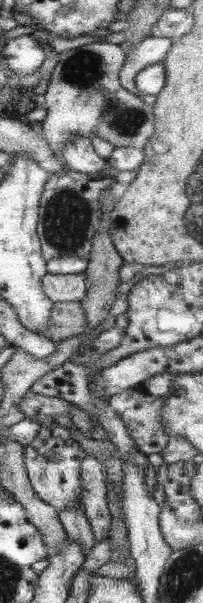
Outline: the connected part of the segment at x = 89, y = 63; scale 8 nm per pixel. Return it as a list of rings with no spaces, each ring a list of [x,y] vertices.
[[[92,42],[81,45],[76,49],[65,50],[60,53],[60,59],[49,79],[45,97],[47,104],[47,116],[41,124],[43,135],[47,145],[55,151],[57,157],[61,157],[61,149],[67,141],[85,137],[91,140],[93,136],[101,137],[115,148],[135,147],[143,149],[153,136],[155,131],[155,115],[153,105],[146,103],[137,94],[133,94],[123,88],[119,78],[123,62],[125,62],[125,51],[122,45],[108,42]]]

